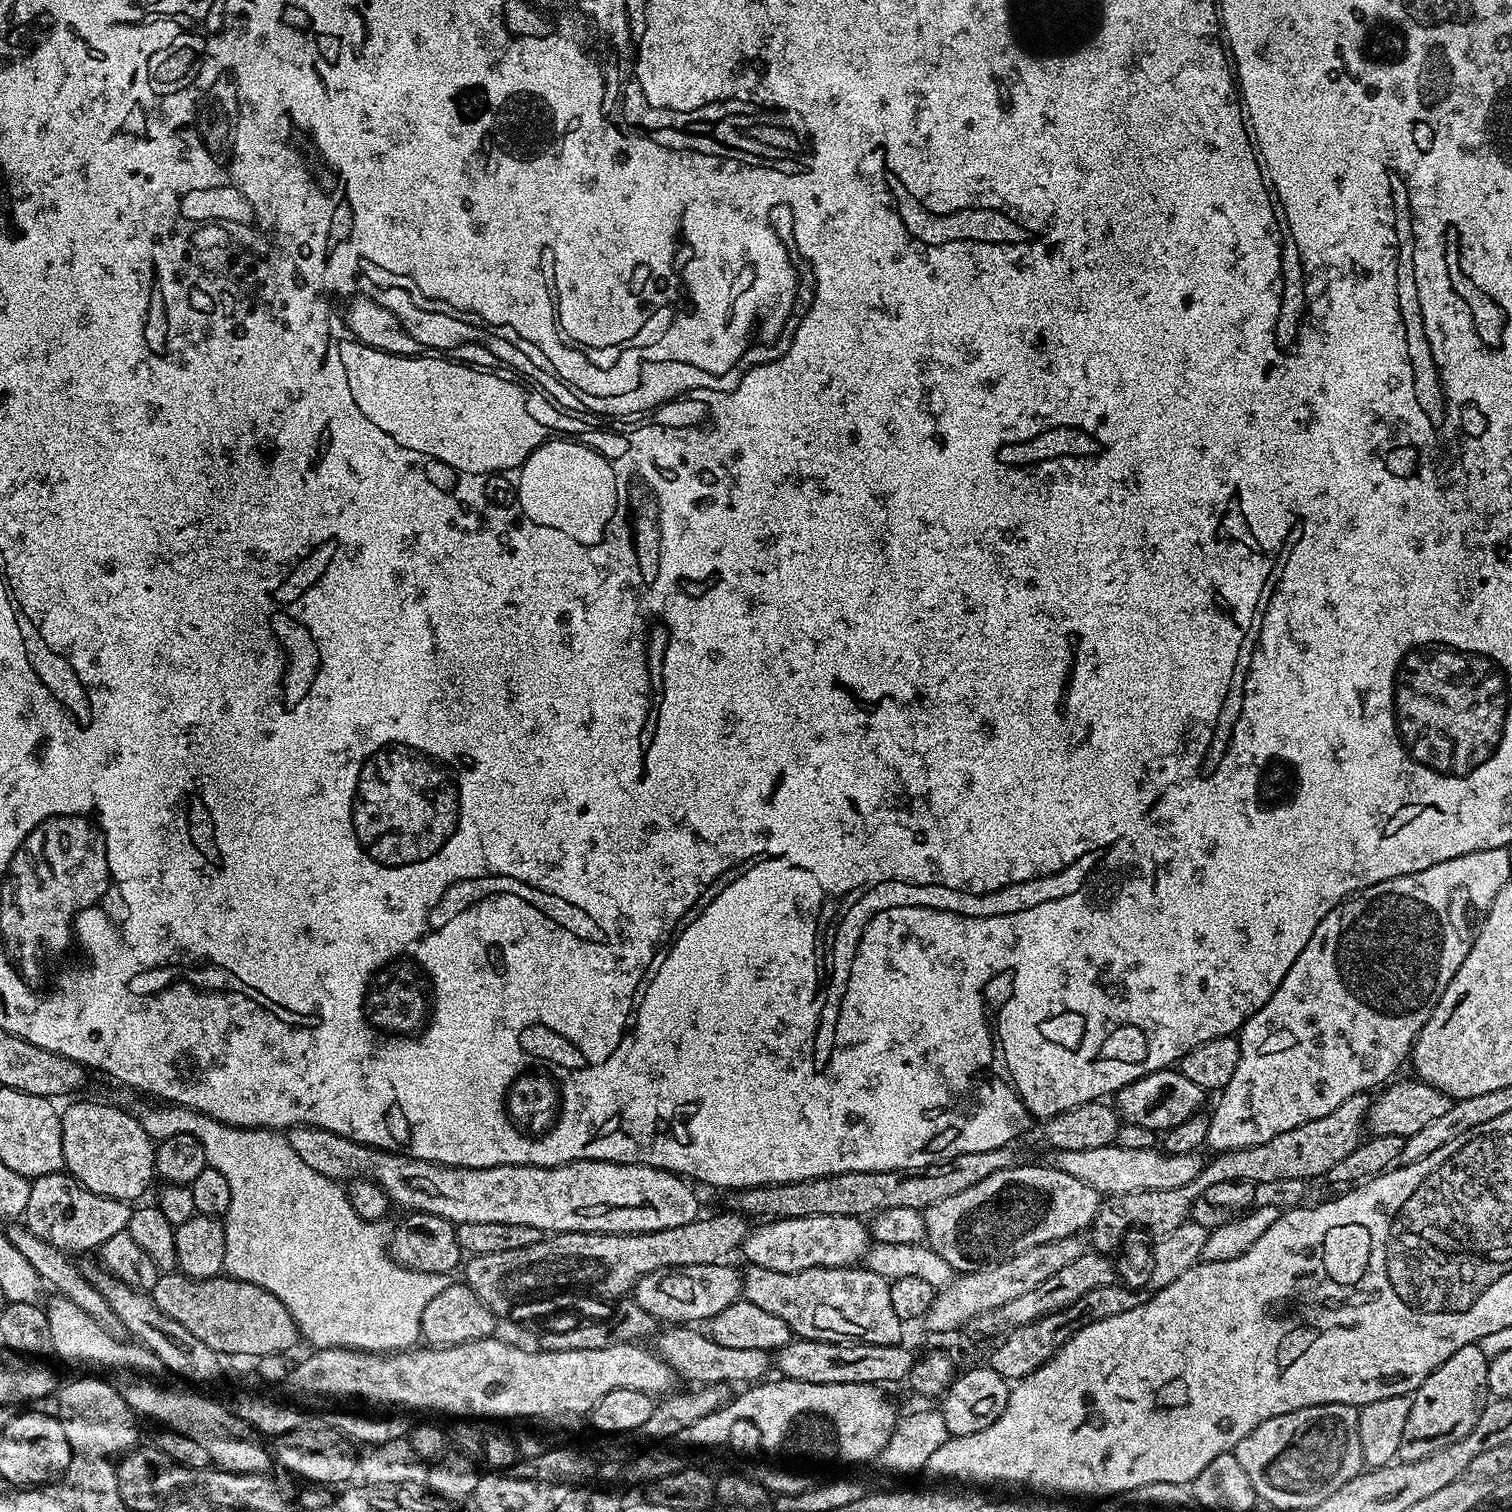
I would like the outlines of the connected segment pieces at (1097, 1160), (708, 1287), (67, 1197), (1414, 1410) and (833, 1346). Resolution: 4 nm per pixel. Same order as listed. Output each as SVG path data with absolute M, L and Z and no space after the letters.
M1107 1144L1098 1150L1062 1150L1053 1151L1051 1167L1062 1170L1062 1174L1070 1174L1086 1182L1086 1186L1094 1186L1105 1197L1126 1194L1134 1190L1174 1190L1194 1182L1204 1169L1205 1161L1197 1153L1170 1154L1156 1148L1146 1150L1126 1150L1119 1144Z
M721 1262L718 1264L703 1264L702 1266L682 1266L681 1268L659 1268L654 1270L650 1274L643 1276L639 1282L637 1282L634 1289L634 1298L638 1302L638 1306L642 1306L650 1315L655 1317L658 1322L667 1322L672 1326L688 1326L693 1322L700 1322L696 1320L704 1320L704 1322L711 1322L714 1317L718 1314L722 1314L722 1310L726 1310L726 1306L730 1306L734 1301L741 1299L744 1290L744 1277L742 1275L741 1269L731 1268L731 1263Z
M61 1170L54 1174L37 1176L32 1180L30 1202L26 1202L22 1223L25 1228L30 1230L30 1234L42 1238L47 1244L53 1244L61 1252L75 1254L75 1252L88 1252L91 1248L92 1251L99 1249L100 1244L106 1242L106 1238L125 1231L131 1213L132 1208L125 1201L106 1198L102 1194L94 1194L68 1175L67 1171Z
M1479 1344L1462 1346L1462 1350L1454 1350L1442 1366L1438 1366L1425 1380L1411 1393L1412 1405L1410 1415L1406 1418L1406 1427L1402 1433L1402 1446L1400 1447L1400 1460L1417 1460L1426 1458L1470 1434L1474 1430L1474 1422L1482 1414L1485 1404L1490 1399L1488 1383L1486 1382L1486 1370L1488 1369L1489 1356L1482 1351Z
M793 1338L786 1346L775 1349L774 1368L785 1380L822 1382L823 1384L878 1384L884 1386L887 1385L887 1380L907 1381L908 1375L911 1374L918 1356L917 1353L914 1354L910 1349L904 1347L903 1343L878 1346L877 1344L864 1344L861 1340L834 1340L831 1338L805 1340L803 1338Z

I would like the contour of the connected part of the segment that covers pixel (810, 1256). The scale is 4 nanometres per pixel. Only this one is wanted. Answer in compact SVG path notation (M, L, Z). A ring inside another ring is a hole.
M803 1216L802 1218L772 1218L751 1229L744 1239L742 1253L749 1265L794 1274L798 1270L818 1268L850 1268L859 1265L868 1255L870 1228L859 1216Z

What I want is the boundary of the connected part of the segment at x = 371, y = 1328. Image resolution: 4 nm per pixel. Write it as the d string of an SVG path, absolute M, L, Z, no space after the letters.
M146 1104L131 1105L130 1108L132 1115L142 1126L142 1130L146 1130L149 1138L153 1142L159 1142L171 1136L193 1136L206 1154L207 1167L218 1170L218 1174L222 1174L222 1178L226 1178L226 1182L230 1185L230 1210L222 1218L224 1233L226 1234L224 1272L227 1275L246 1282L254 1282L258 1286L270 1290L270 1294L274 1294L282 1302L282 1306L286 1306L286 1310L290 1310L301 1337L305 1341L309 1340L313 1349L357 1348L363 1352L403 1352L411 1349L421 1339L420 1323L422 1322L422 1314L426 1310L427 1304L437 1294L442 1294L442 1290L446 1290L446 1286L450 1283L447 1275L419 1272L413 1268L402 1266L397 1260L393 1260L390 1251L390 1236L386 1228L385 1232L383 1228L385 1225L375 1220L358 1218L358 1214L354 1214L354 1206L350 1206L347 1191L337 1181L326 1178L322 1174L318 1174L318 1170L306 1166L306 1162L302 1162L302 1158L298 1158L298 1154L294 1154L294 1149L291 1148L287 1135L271 1128L235 1128L229 1124L218 1122L193 1108L183 1108L181 1104L156 1107L160 1108L150 1108Z

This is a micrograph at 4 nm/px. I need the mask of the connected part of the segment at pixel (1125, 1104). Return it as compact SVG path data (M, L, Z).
M1163 1068L1130 1082L1115 1093L1114 1107L1127 1123L1146 1126L1154 1133L1163 1134L1178 1126L1178 1122L1186 1122L1186 1118L1197 1115L1203 1109L1200 1107L1204 1104L1204 1096L1205 1089L1190 1082L1190 1078L1183 1076L1179 1070Z

